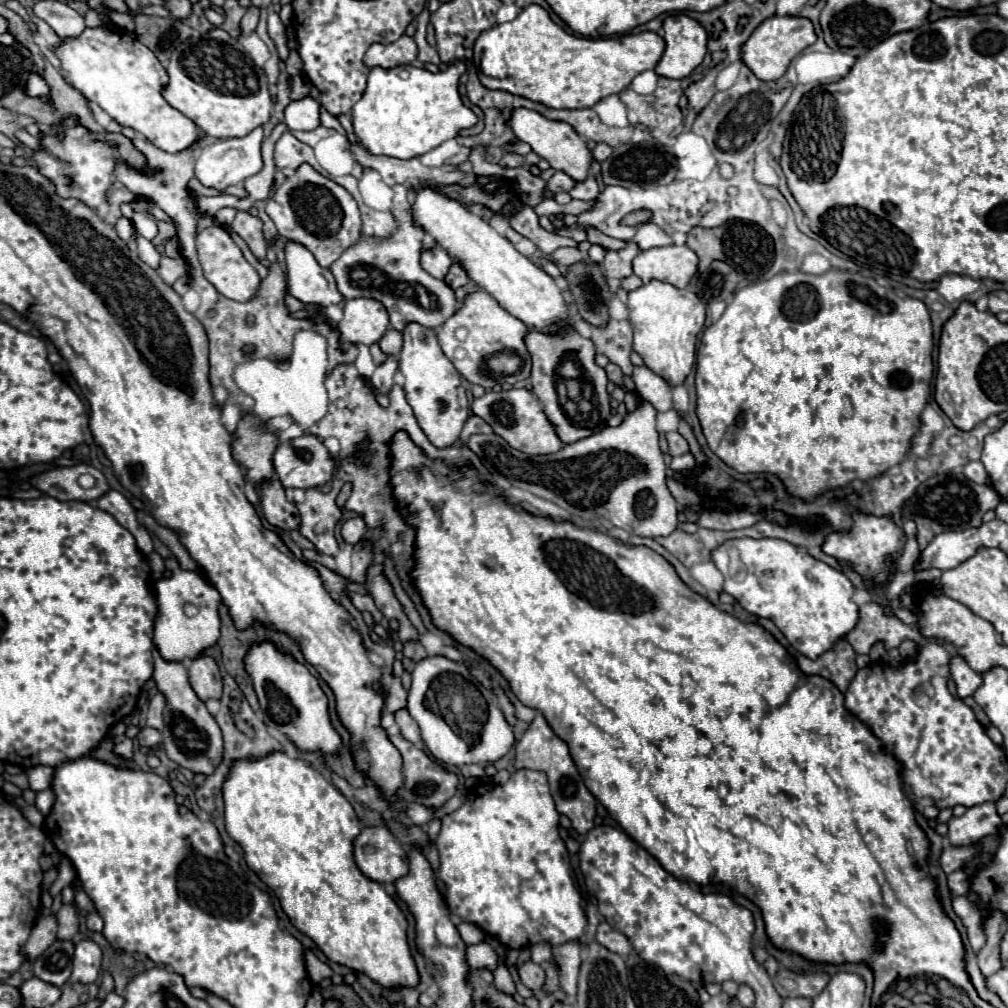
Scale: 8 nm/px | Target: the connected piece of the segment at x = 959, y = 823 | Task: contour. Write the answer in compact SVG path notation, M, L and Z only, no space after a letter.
M995 801L969 807L963 817L949 819L949 839L953 845L969 845L985 835L1001 829L1001 817L997 815Z

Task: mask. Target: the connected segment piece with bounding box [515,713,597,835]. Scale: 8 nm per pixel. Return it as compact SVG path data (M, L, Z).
M541 713L535 715L535 719L531 721L529 729L525 731L523 739L515 745L517 751L517 759L515 759L515 767L527 767L527 769L537 769L543 771L549 779L549 787L551 787L551 797L555 801L555 807L561 815L567 815L573 823L573 829L577 829L581 835L585 835L587 831L593 829L593 821L595 821L595 797L591 795L591 791L587 789L587 785L583 783L583 777L579 775L571 755L569 755L569 747L567 743L563 743L563 739L559 739L553 729L547 725L545 717Z

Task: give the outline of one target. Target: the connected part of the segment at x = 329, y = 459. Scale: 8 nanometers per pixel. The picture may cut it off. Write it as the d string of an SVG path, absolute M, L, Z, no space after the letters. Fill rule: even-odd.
M303 435L289 443L281 443L273 455L273 467L283 487L303 487L303 489L311 487L313 489L313 487L331 483L335 477L337 463L339 461L335 461L335 457L329 453L325 443L315 435Z

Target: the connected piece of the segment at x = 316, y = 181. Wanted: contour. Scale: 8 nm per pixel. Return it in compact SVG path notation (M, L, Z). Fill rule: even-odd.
M301 165L293 177L287 177L267 201L265 211L275 221L283 239L303 243L325 269L329 269L347 247L353 247L361 239L361 217L355 199L347 189L319 175L311 165Z

